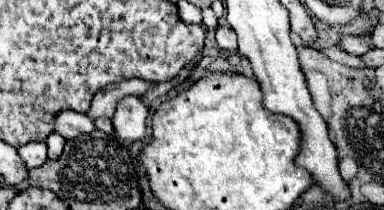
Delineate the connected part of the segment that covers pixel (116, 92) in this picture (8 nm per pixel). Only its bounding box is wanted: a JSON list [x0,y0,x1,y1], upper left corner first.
[87,78,153,118]

